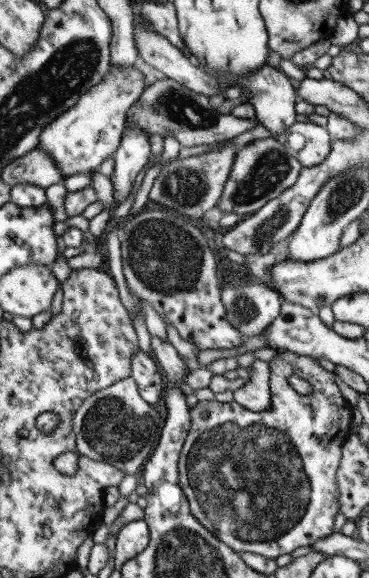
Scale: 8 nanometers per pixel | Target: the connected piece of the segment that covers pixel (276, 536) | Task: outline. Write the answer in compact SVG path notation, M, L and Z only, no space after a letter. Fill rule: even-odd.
M279 348L274 349L276 356L268 361L269 375L268 388L270 391L270 406L267 410L261 412L247 411L240 407L233 400L231 402L221 403L216 400L200 400L189 410L189 427L182 443L178 466L178 484L181 491L185 494L188 501L188 508L191 515L203 526L207 528L219 541L226 543L233 551L238 553L249 552L262 555L275 560L279 555L290 553L297 547L303 547L308 543L314 542L319 538L325 537L333 532L333 518L337 511L337 493L336 487L336 469L341 457L340 447L346 436L351 434L351 407L343 400L338 385L333 382L333 372L325 370L316 359L297 355L287 350ZM291 375L297 375L299 379L307 381L312 387L312 392L306 395L300 395L295 392L287 379Z

